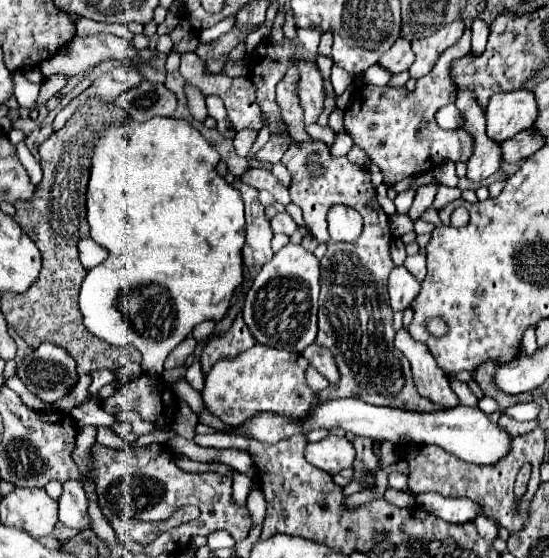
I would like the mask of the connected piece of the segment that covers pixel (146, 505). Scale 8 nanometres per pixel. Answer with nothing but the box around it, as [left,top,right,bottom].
[92,443,250,541]

